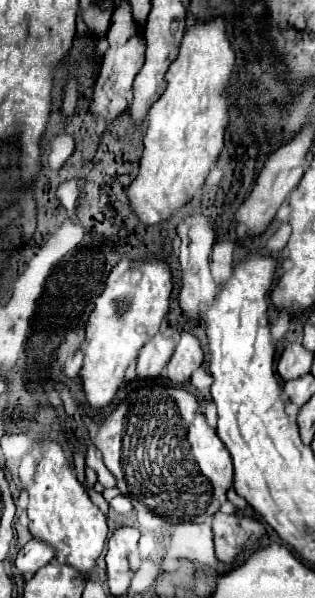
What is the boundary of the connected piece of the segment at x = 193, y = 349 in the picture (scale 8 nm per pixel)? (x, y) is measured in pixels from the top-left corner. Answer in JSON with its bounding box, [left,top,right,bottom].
[167,333,203,387]

